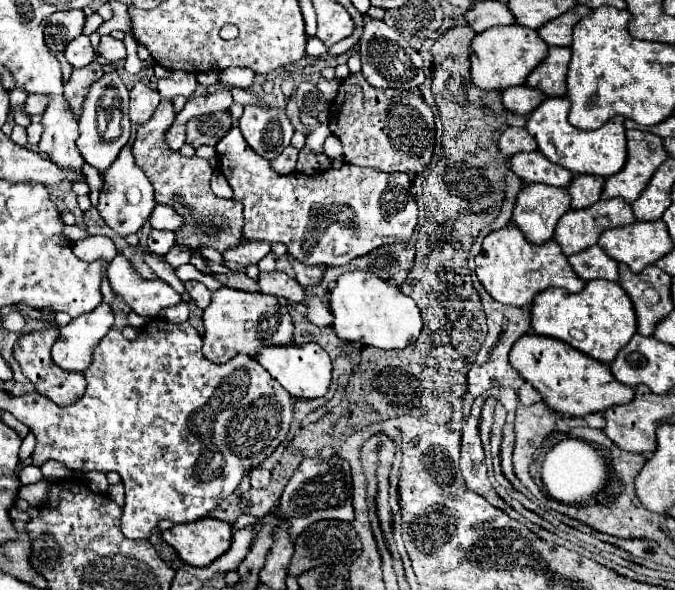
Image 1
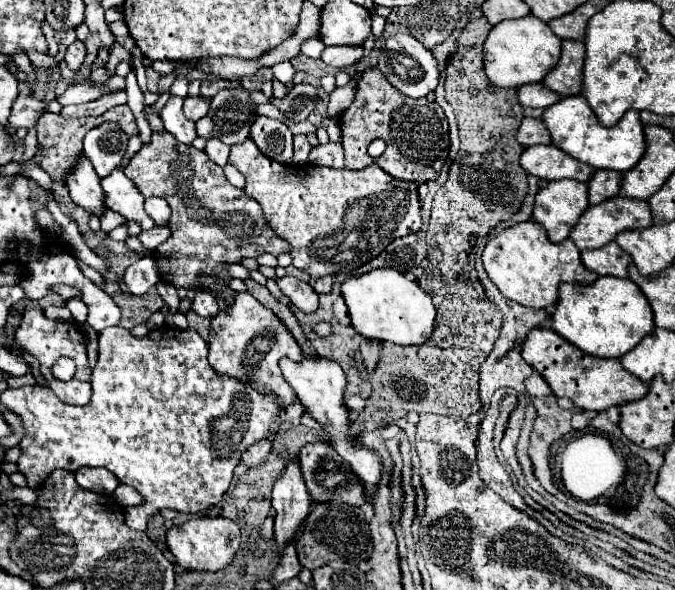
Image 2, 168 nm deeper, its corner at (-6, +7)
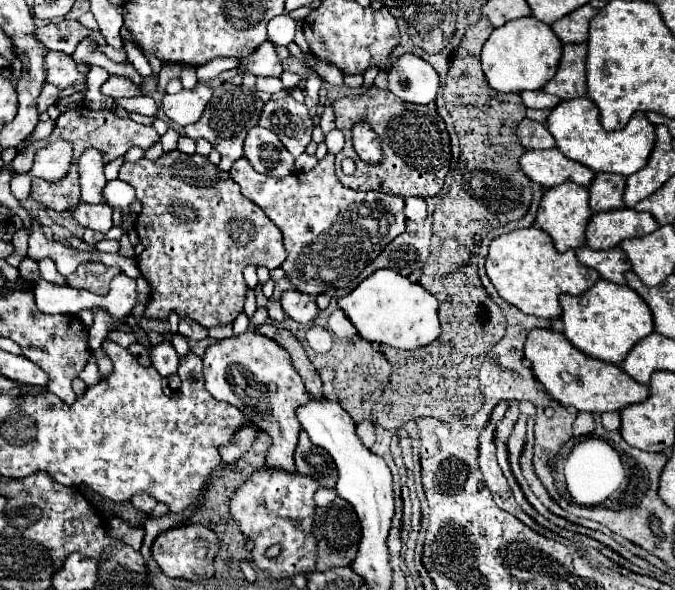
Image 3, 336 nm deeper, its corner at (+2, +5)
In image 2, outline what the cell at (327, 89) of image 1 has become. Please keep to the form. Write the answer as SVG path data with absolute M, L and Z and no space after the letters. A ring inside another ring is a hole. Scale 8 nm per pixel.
M347 84L343 88L335 88L329 96L329 106L327 106L327 116L331 120L337 120L353 102L355 98L355 84Z

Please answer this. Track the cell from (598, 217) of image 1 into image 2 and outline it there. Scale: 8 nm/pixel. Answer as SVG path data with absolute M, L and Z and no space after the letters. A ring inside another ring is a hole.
M615 196L613 200L605 200L605 202L597 204L597 206L589 206L585 210L585 214L579 218L577 226L573 228L571 240L577 244L579 250L601 248L601 246L613 242L619 232L633 230L633 228L647 228L651 224L653 224L653 218L651 218L651 210L649 210L649 204L647 202Z

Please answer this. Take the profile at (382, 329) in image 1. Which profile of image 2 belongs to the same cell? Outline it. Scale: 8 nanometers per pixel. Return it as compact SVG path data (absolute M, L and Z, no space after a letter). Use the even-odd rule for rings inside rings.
M393 268L371 270L359 278L349 278L341 286L341 294L349 308L351 326L365 338L379 342L393 342L399 346L423 344L429 340L435 328L437 310L431 296L419 288L417 282L411 282L401 272Z

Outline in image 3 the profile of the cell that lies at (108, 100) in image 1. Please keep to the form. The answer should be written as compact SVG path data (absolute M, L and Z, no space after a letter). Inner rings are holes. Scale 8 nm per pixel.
M85 150L81 154L77 168L79 168L79 178L81 178L81 200L89 204L99 204L103 200L103 186L105 186L105 174L103 174L103 158L101 150Z

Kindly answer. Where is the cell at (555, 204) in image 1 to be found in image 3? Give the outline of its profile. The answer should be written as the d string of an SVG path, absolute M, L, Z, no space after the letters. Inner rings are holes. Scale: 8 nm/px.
M571 182L559 184L555 188L549 188L539 204L537 210L537 218L535 224L549 232L549 236L553 238L553 244L559 252L565 252L569 248L577 248L585 242L585 226L591 218L591 210L589 210L589 190Z

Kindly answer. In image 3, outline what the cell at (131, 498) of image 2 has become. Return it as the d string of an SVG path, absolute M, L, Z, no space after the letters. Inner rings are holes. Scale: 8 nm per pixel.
M135 494L135 496L131 498L131 504L133 504L133 508L137 508L137 510L141 510L141 512L151 512L157 502L155 502L149 494Z

